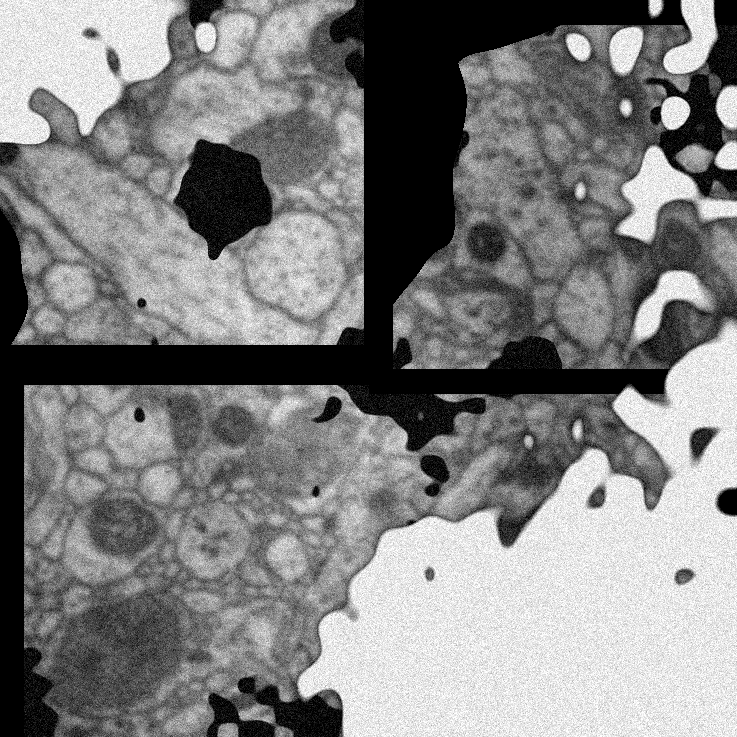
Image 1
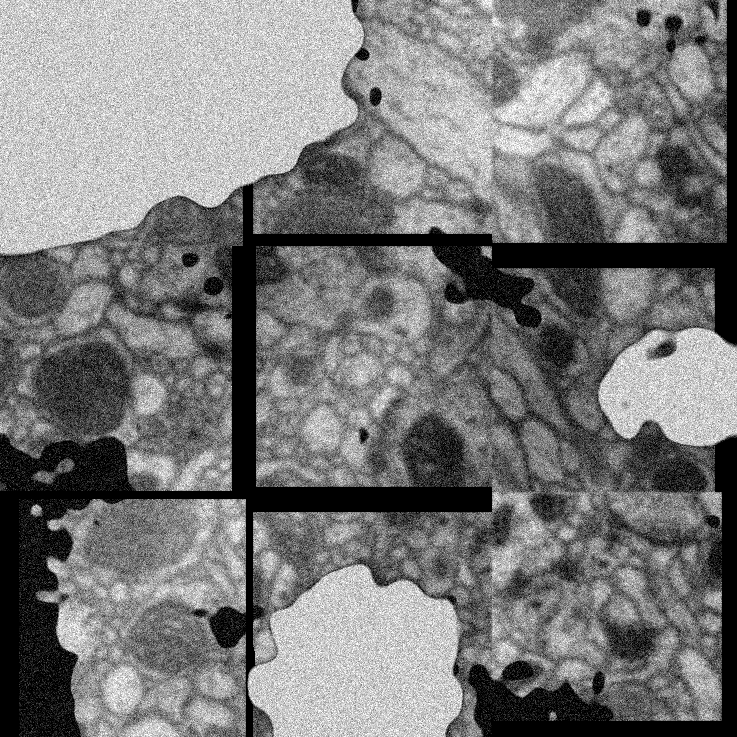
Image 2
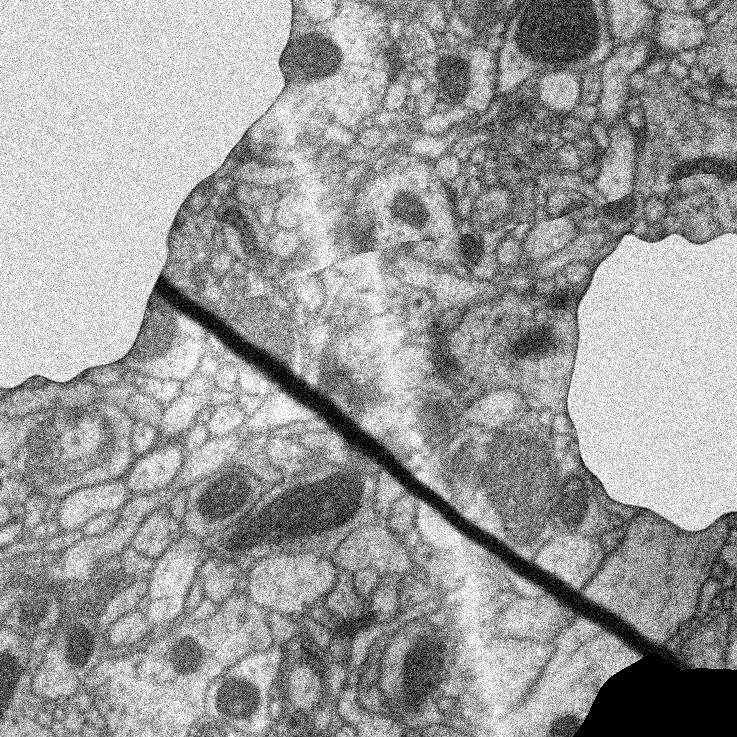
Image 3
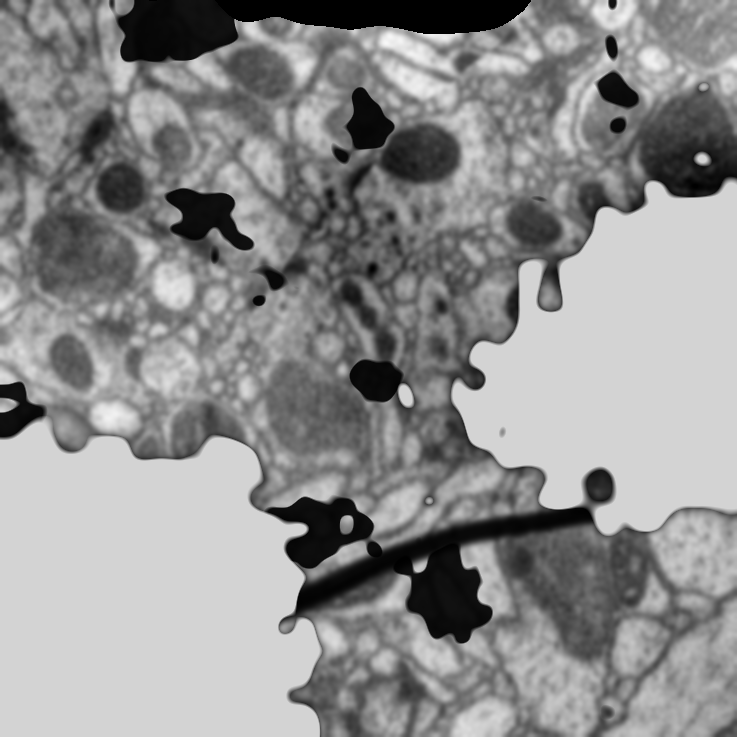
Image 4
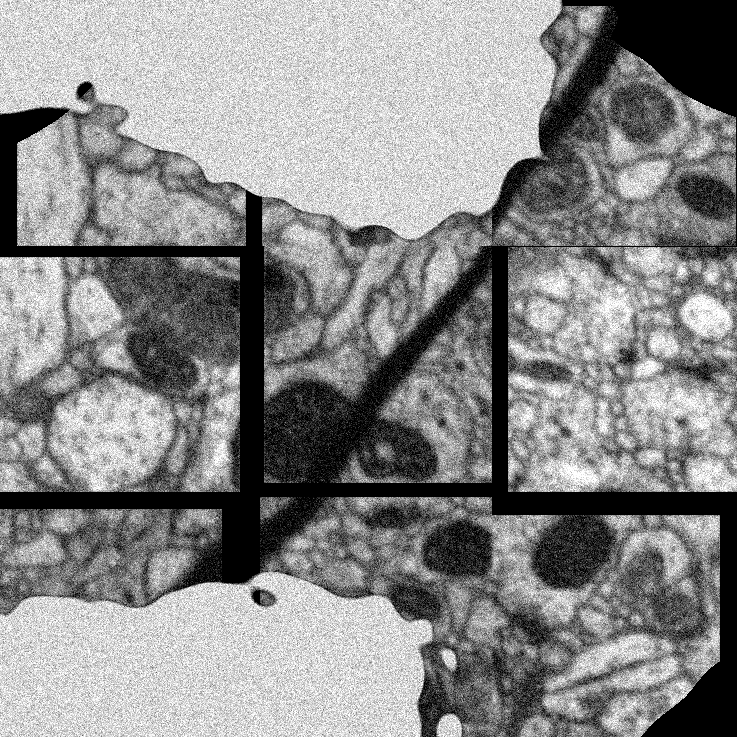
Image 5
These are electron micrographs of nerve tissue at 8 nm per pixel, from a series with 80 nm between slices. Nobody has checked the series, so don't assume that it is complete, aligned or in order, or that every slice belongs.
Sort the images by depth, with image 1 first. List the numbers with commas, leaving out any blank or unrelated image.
1, 3, 2, 4, 5

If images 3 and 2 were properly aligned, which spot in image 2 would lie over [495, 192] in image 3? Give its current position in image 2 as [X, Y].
[268, 449]

